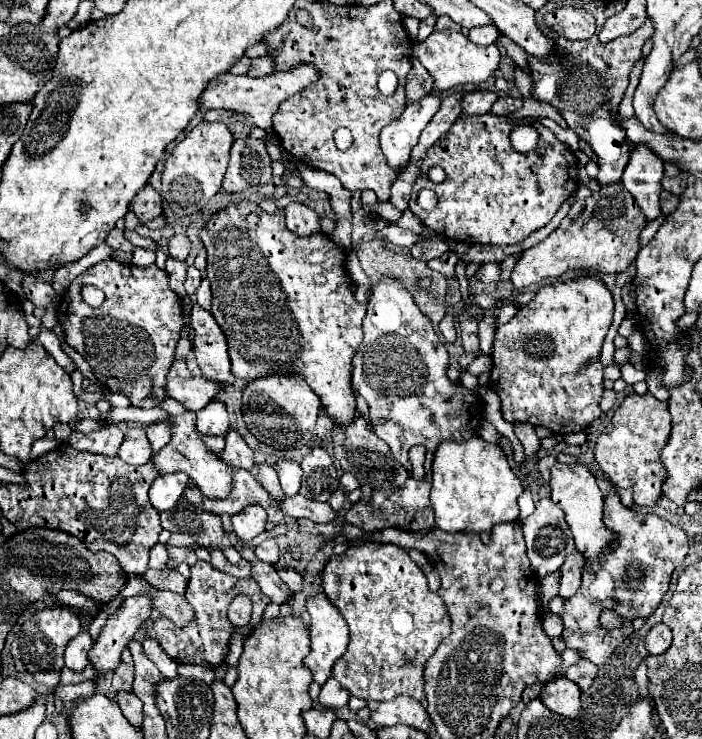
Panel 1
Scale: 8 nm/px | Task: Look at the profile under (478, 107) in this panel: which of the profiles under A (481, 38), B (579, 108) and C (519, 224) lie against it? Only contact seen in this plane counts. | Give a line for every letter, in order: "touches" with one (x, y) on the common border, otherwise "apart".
A: apart
B: apart
C: touches (476, 115)

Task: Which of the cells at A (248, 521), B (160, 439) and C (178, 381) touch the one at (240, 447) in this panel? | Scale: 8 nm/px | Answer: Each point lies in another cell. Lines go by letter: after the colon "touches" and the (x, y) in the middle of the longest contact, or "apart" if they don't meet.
A: apart
B: apart
C: apart

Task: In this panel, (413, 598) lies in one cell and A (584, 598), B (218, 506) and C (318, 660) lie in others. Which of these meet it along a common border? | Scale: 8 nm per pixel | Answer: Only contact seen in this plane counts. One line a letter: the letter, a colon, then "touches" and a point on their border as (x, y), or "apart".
A: apart
B: apart
C: touches (346, 624)

